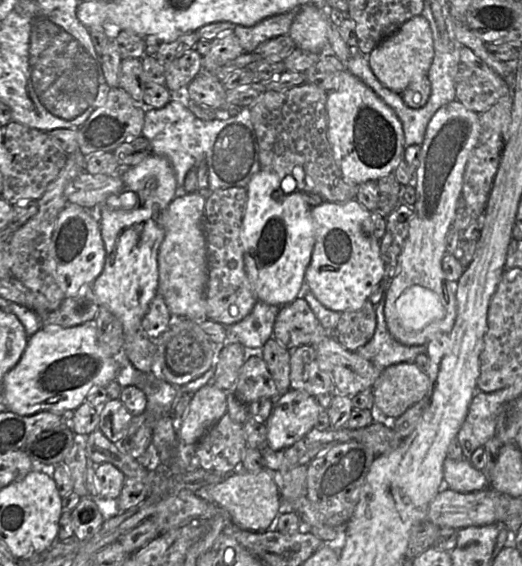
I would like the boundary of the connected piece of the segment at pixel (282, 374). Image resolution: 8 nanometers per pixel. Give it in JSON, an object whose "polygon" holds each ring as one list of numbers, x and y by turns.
{"polygon":[[271,337,259,352,280,394,290,387,290,351]]}

